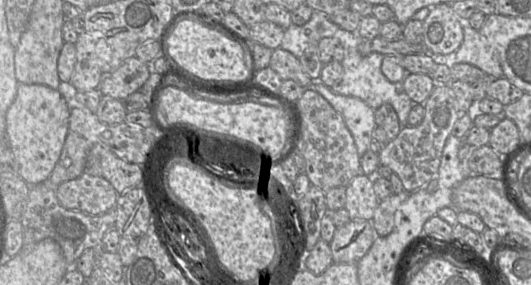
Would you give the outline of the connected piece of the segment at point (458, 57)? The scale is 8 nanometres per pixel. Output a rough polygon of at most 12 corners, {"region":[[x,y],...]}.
{"region":[[468,21],[453,53],[433,56],[449,68],[466,63],[491,79],[503,78],[494,49]]}

